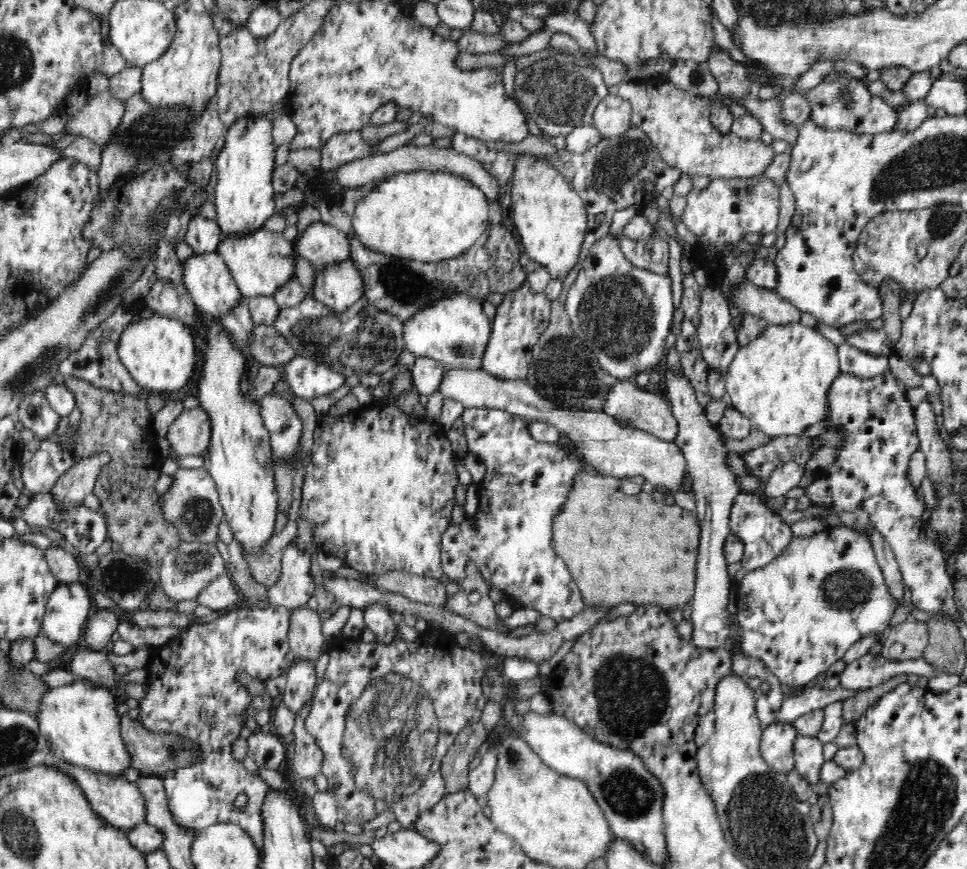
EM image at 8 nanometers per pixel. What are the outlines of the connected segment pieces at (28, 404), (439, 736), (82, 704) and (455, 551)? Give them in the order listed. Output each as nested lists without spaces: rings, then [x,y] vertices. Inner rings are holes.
[[[34,392],[24,396],[15,418],[22,421],[24,428],[34,432],[36,440],[48,440],[56,434],[61,416],[52,410],[43,392]]]
[[[429,628],[420,633],[419,636],[410,642],[406,642],[401,638],[397,638],[392,644],[384,646],[376,642],[365,643],[364,641],[354,641],[353,644],[348,644],[349,647],[340,646],[337,650],[337,646],[328,651],[329,662],[326,666],[326,672],[316,688],[316,694],[314,694],[314,700],[312,700],[312,706],[310,706],[310,714],[305,719],[305,726],[311,736],[318,742],[318,746],[323,751],[324,759],[321,768],[322,774],[327,776],[327,791],[336,799],[338,810],[337,819],[345,823],[353,822],[354,824],[364,824],[368,820],[374,820],[377,815],[384,811],[394,812],[396,816],[396,822],[400,824],[402,829],[414,829],[418,818],[431,808],[444,796],[445,784],[440,769],[443,767],[443,759],[453,746],[455,739],[458,737],[458,733],[464,729],[467,725],[472,723],[481,722],[481,715],[484,710],[484,706],[487,702],[487,698],[483,696],[481,690],[482,678],[486,676],[488,670],[498,670],[502,667],[504,656],[492,653],[488,650],[483,655],[478,652],[472,652],[472,650],[461,647],[456,638],[449,632],[441,630],[440,638],[436,634],[429,632]],[[407,660],[411,665],[411,673],[409,677],[398,674],[396,666],[398,662]]]
[[[75,679],[44,697],[38,727],[50,744],[50,757],[94,774],[120,778],[132,768],[132,754],[122,739],[121,716],[116,710],[120,696],[86,680]]]
[[[488,408],[465,409],[462,414],[463,427],[467,438],[468,450],[478,456],[486,466],[484,480],[476,485],[478,506],[477,512],[463,522],[450,523],[441,538],[441,561],[444,580],[462,584],[466,566],[472,562],[484,582],[490,588],[501,590],[503,599],[517,607],[536,609],[556,622],[574,618],[586,608],[583,598],[574,582],[568,565],[554,549],[554,518],[562,512],[564,502],[575,485],[575,479],[585,472],[584,455],[576,443],[562,446],[556,443],[538,442],[532,438],[528,423],[521,416],[502,410]]]

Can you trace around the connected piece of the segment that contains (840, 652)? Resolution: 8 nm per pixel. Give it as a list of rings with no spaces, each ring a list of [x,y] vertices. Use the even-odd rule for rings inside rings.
[[[844,525],[827,529],[824,528],[818,532],[818,534],[808,536],[808,538],[796,538],[793,536],[792,542],[786,546],[786,550],[784,550],[774,562],[770,562],[770,564],[764,566],[764,568],[747,572],[746,576],[744,576],[738,586],[735,587],[732,598],[732,608],[735,609],[740,628],[742,628],[740,652],[742,652],[746,658],[762,660],[770,672],[779,679],[781,684],[793,687],[798,686],[801,689],[809,686],[812,680],[816,679],[821,673],[826,672],[834,662],[841,660],[848,648],[856,641],[866,636],[872,636],[873,634],[886,633],[897,607],[896,601],[893,600],[886,588],[883,574],[875,559],[874,547],[869,540],[869,536]]]

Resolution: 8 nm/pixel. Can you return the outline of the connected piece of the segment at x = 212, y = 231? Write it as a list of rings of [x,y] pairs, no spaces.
[[[200,215],[194,216],[189,223],[185,244],[196,254],[216,253],[222,242],[222,233],[215,220],[208,220]]]

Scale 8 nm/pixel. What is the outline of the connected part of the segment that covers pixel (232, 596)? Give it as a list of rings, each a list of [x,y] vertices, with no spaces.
[[[229,574],[221,575],[216,580],[212,580],[208,586],[205,586],[198,593],[195,599],[196,604],[202,604],[202,606],[206,606],[213,611],[227,606],[236,606],[240,600]]]

